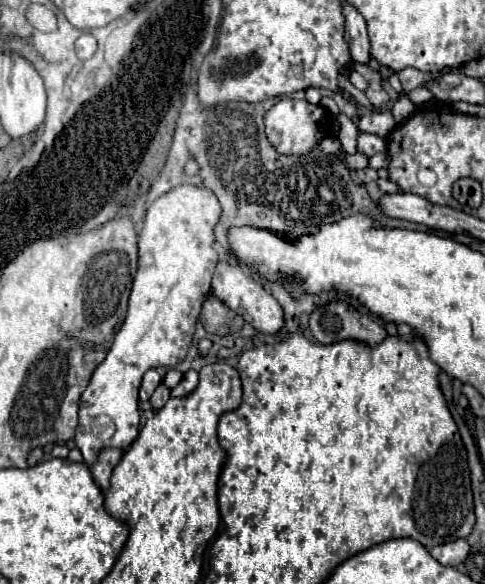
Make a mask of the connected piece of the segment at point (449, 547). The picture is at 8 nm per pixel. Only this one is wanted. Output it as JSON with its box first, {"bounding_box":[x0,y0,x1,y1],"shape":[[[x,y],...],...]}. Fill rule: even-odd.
{"bounding_box":[431,539,469,567],"shape":[[[459,539],[459,541],[451,541],[445,545],[437,545],[431,549],[431,555],[441,563],[441,565],[449,565],[449,567],[457,567],[459,563],[463,563],[469,557],[469,543],[467,539]]]}

